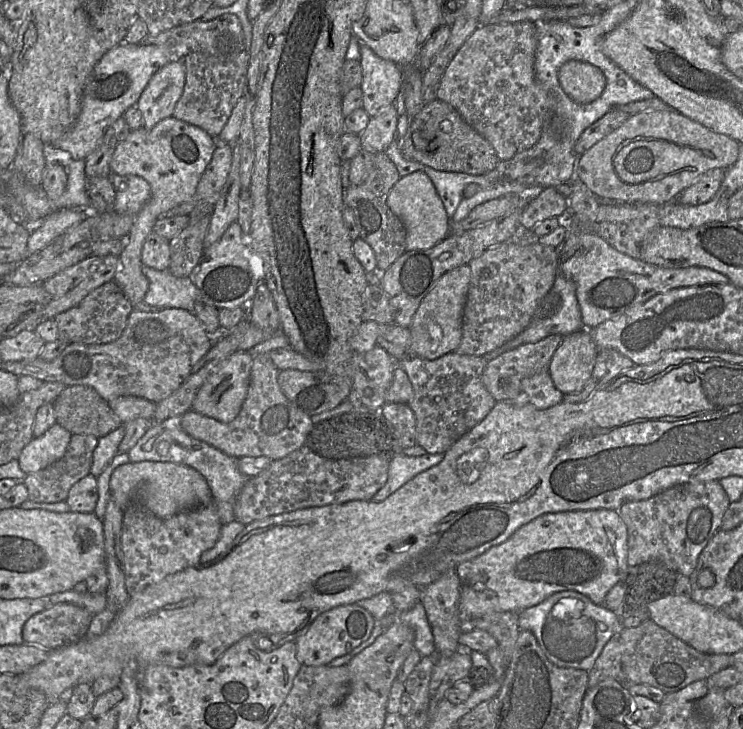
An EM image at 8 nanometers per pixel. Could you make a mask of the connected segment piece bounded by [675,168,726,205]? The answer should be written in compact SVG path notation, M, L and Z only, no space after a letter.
M714 168L702 174L675 200L683 205L699 205L711 200L717 193L725 176L725 169Z

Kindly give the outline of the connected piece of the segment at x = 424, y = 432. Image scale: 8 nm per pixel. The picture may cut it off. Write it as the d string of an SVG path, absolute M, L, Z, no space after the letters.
M457 351L433 360L406 357L396 361L412 383L413 398L407 405L415 415L417 445L428 454L444 453L494 407L496 401L482 383L487 361L484 356L462 355Z

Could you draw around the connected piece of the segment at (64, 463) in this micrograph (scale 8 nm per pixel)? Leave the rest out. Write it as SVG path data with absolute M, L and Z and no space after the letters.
M72 434L64 455L44 469L26 475L22 480L28 490L28 500L37 503L55 503L65 501L71 487L90 474L93 451L98 438L92 435Z

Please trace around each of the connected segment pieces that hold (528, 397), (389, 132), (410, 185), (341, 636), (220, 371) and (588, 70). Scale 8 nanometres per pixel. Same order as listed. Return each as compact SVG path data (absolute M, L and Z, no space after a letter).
M548 370L541 371L521 382L521 390L512 401L515 405L532 404L547 409L563 401L563 394L554 386Z
M394 104L370 118L367 127L358 135L361 149L371 153L386 152L398 136L398 122L399 114Z
M424 172L401 177L390 190L387 204L406 229L406 251L432 248L450 233L450 218L437 190Z
M356 603L334 607L318 615L308 629L296 638L296 657L302 665L327 665L366 641L375 624L376 620L372 614Z
M235 351L201 385L191 410L219 422L231 422L239 414L246 398L253 358L247 351Z
M570 60L559 70L559 83L573 101L587 104L603 93L606 77L597 66L584 61Z

